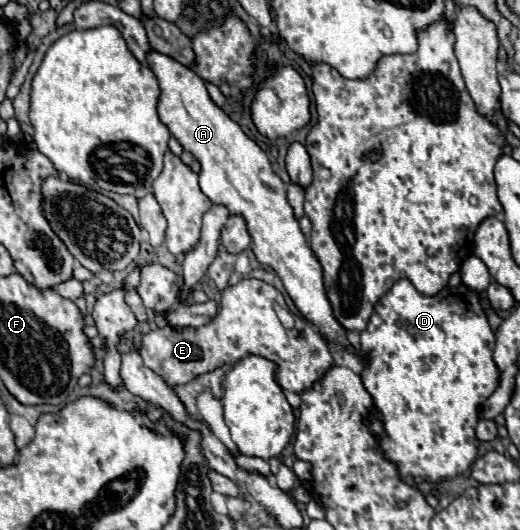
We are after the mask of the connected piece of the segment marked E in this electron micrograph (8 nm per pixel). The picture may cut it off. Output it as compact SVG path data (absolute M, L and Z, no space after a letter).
M244 278L242 282L222 290L218 314L204 326L162 326L148 330L142 336L140 356L152 372L156 372L168 386L174 388L178 384L188 384L224 364L234 366L248 354L256 354L276 364L276 382L282 388L300 394L312 388L312 384L332 366L332 356L324 338L304 318L296 316L296 326L292 330L284 328L272 310L272 302L286 304L280 290L256 278Z

